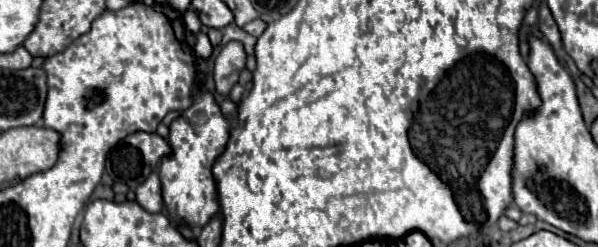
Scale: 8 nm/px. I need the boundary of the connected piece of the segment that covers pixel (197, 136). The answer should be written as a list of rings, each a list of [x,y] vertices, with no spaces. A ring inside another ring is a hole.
[[[194,94],[194,104],[170,124],[168,144],[172,146],[172,156],[164,158],[158,166],[166,212],[174,224],[184,222],[188,226],[204,226],[220,210],[216,200],[216,184],[212,178],[212,164],[220,158],[220,152],[224,152],[228,144],[228,122],[212,94]]]

